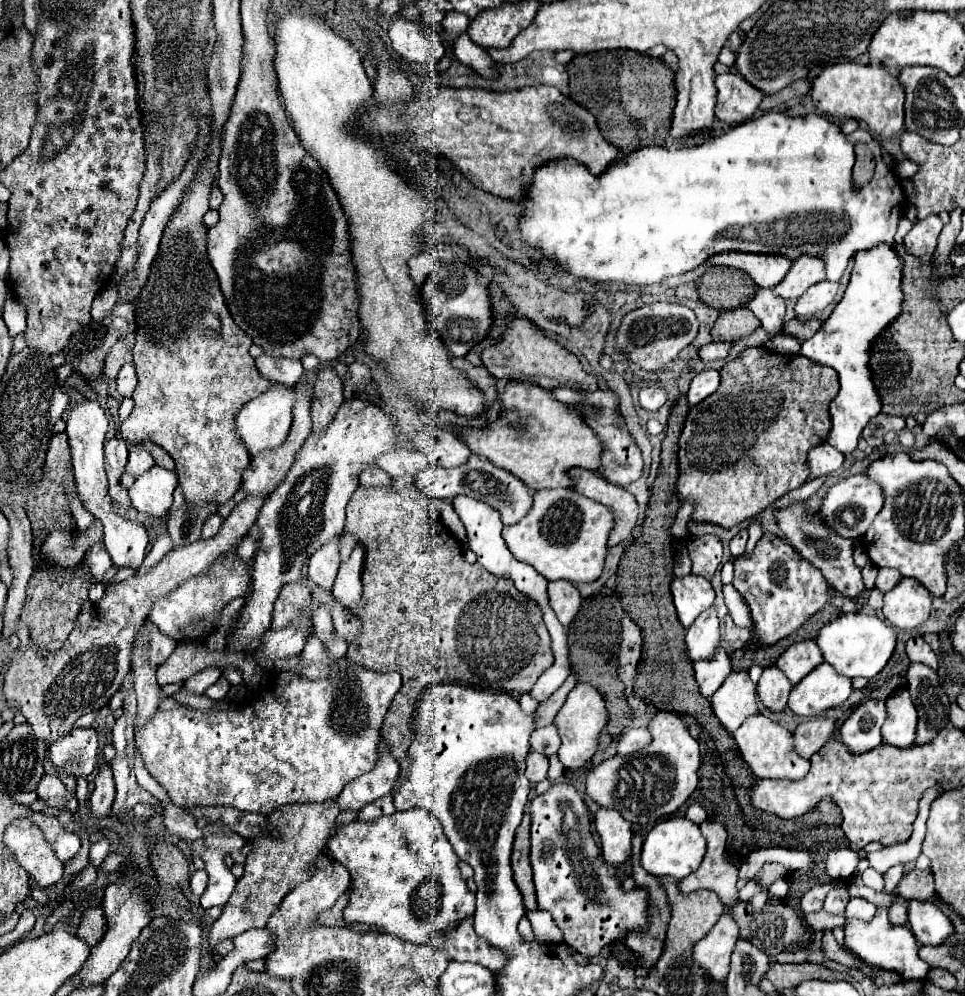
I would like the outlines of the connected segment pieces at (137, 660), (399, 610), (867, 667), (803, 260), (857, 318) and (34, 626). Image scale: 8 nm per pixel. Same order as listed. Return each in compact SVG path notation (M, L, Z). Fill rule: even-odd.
M138 632L134 640L134 652L132 652L132 674L134 674L134 688L136 688L136 716L134 726L144 726L150 722L150 718L156 714L158 704L162 702L164 694L162 688L156 682L156 666L150 666L144 658L144 638L142 632Z
M406 477L412 477L413 481L407 482ZM415 477L392 478L391 488L360 486L354 490L346 506L346 532L360 540L366 548L362 574L364 608L358 614L362 620L362 632L358 640L350 644L346 656L376 672L396 670L398 664L396 672L402 676L402 688L394 696L380 732L400 764L400 778L396 786L400 786L404 772L408 770L406 754L414 740L412 718L416 714L416 702L428 686L460 682L486 690L492 688L524 694L532 690L540 674L554 662L550 634L544 630L542 622L542 610L538 610L538 606L534 606L534 602L530 602L530 598L526 598L526 594L522 594L510 578L498 578L486 568L464 560L462 542L450 534L450 530L442 524L442 518L430 510L428 500L422 498L422 492L414 486Z
M846 614L832 620L820 630L818 646L824 654L824 660L832 664L838 670L838 674L846 674L848 678L856 678L856 676L872 678L888 664L896 648L896 636L898 636L896 628L876 616Z
M800 256L792 262L790 272L786 278L774 288L774 294L782 296L784 300L788 298L798 298L802 296L812 284L822 282L826 278L824 264L820 258L810 258L810 256Z
M878 244L870 250L858 252L854 256L854 268L844 298L834 308L830 318L818 328L818 332L810 340L802 342L802 356L814 360L816 364L834 368L840 376L840 392L830 402L832 430L828 444L832 444L842 454L856 450L864 426L870 422L870 418L880 414L882 404L870 374L870 350L872 342L880 338L882 330L886 330L886 326L890 326L890 322L902 312L902 268L904 262L900 254L894 252L894 244Z
M40 528L34 532L32 556L34 556L36 568L28 582L28 596L26 596L26 602L22 608L22 622L28 626L30 638L38 646L42 656L48 656L48 654L60 650L64 646L64 642L68 640L68 634L72 632L76 618L80 614L80 606L88 598L88 590L94 582L92 582L90 570L84 560L78 566L62 568L62 566L54 564L50 558L46 558L42 554L42 534L40 532L42 532Z

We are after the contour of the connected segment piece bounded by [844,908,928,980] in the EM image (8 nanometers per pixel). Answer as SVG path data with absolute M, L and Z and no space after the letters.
M878 908L872 920L846 920L844 922L844 948L856 958L884 968L894 970L902 980L924 980L928 976L928 964L918 958L918 942L908 926L894 926L888 920L886 908Z

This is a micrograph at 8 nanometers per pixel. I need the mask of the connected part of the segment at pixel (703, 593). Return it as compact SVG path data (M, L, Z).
M692 574L674 578L670 590L678 612L678 620L684 628L688 628L700 616L700 612L714 604L714 588L706 578L698 578Z

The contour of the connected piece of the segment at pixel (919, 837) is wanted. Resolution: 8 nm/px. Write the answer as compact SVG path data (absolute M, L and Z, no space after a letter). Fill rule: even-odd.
M935 784L929 788L919 802L919 812L914 822L914 832L912 836L900 844L900 846L888 846L880 852L870 852L864 854L870 860L870 866L874 870L878 870L880 874L884 874L888 868L896 866L896 864L910 864L916 862L916 858L922 852L922 842L924 842L924 834L926 834L926 822L929 816L931 803L939 796L940 784Z

